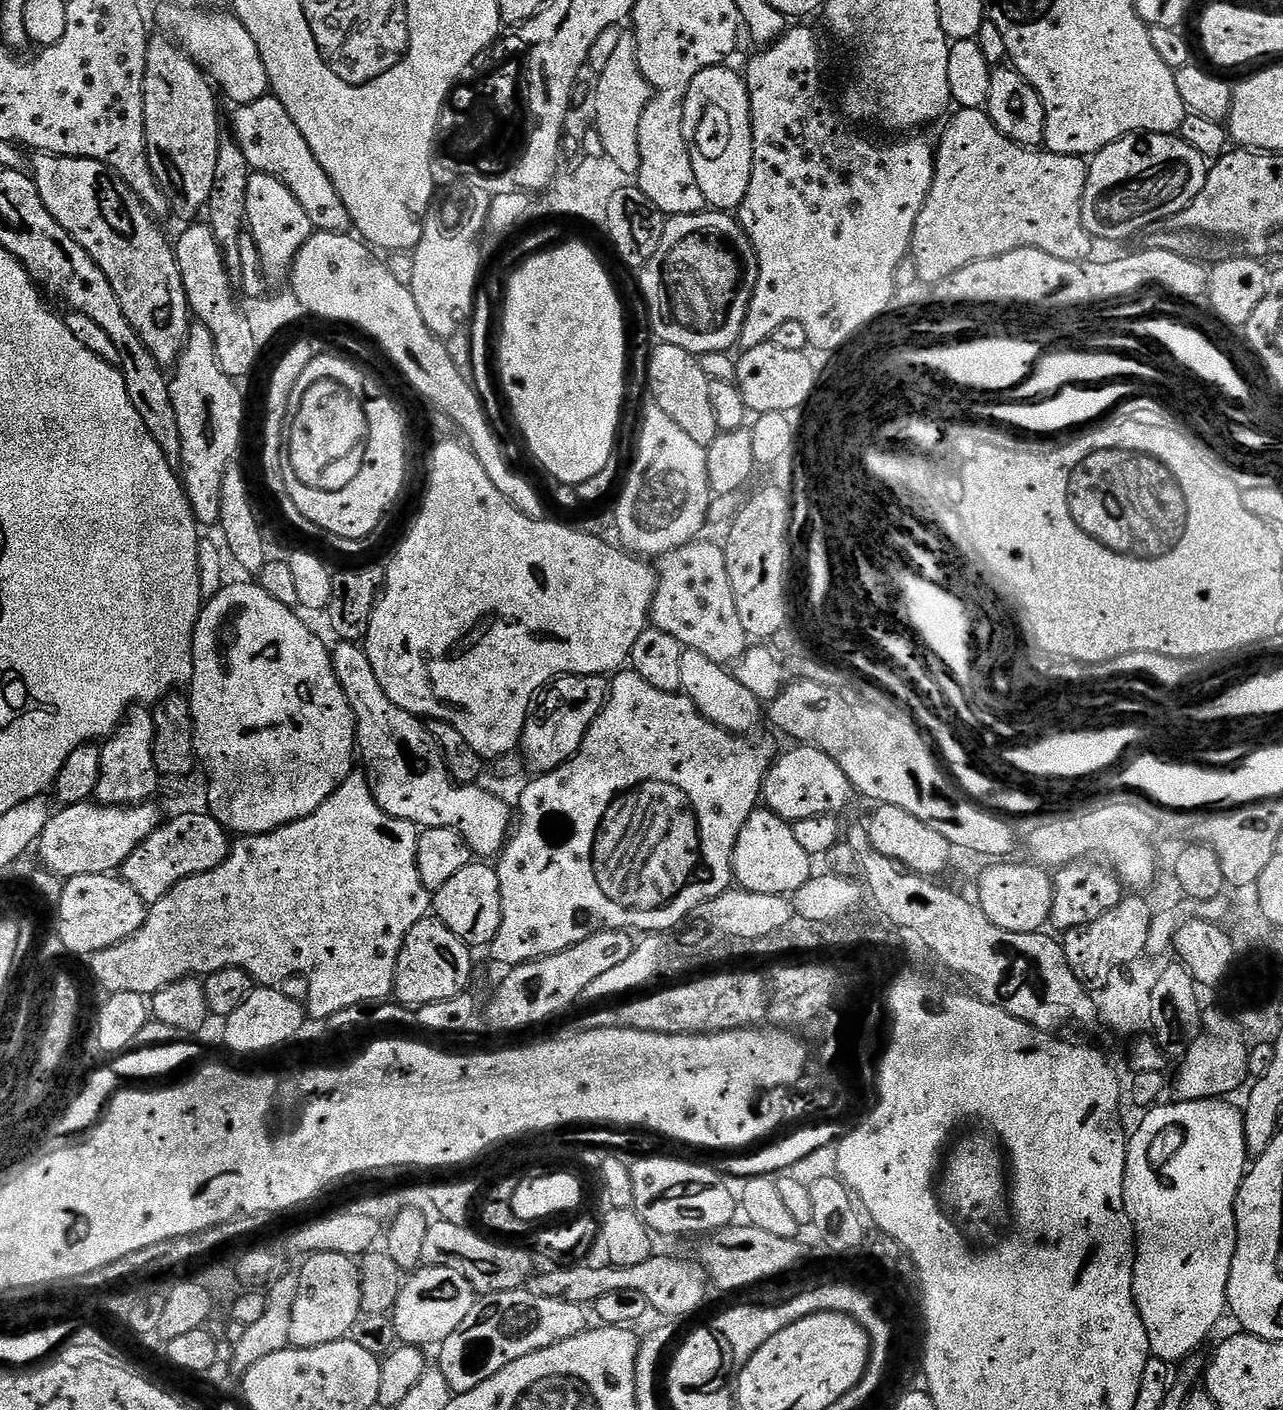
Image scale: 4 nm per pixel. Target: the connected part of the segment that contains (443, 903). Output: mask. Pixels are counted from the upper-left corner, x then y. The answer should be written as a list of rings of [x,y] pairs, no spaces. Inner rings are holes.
[[[473,862],[458,870],[458,874],[454,874],[454,878],[450,878],[442,890],[434,893],[434,915],[450,926],[450,930],[454,930],[454,934],[458,934],[458,938],[462,938],[465,944],[491,945],[502,922],[500,879],[495,867],[488,862]]]

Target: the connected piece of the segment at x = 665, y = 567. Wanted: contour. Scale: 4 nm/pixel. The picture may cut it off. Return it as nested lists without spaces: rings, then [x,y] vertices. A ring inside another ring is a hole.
[[[697,538],[691,544],[659,557],[660,568],[658,567],[656,578],[656,593],[652,599],[650,624],[658,630],[666,630],[666,634],[674,634],[674,638],[678,638],[685,649],[693,648],[698,650],[698,654],[706,654],[706,658],[714,662],[732,666],[748,651],[750,637],[742,628],[742,621],[738,616],[738,605],[734,590],[731,589],[730,574],[727,573],[724,549],[719,543],[711,544],[704,539]]]

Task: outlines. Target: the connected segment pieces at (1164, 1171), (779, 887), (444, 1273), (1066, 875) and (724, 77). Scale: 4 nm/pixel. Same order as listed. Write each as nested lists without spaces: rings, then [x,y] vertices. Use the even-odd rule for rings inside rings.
[[[1177,1099],[1174,1104],[1161,1102],[1155,1108],[1147,1109],[1136,1129],[1131,1129],[1128,1137],[1128,1153],[1126,1154],[1126,1174],[1124,1175],[1124,1213],[1130,1218],[1133,1230],[1136,1231],[1136,1265],[1132,1271],[1132,1293],[1142,1318],[1142,1326],[1146,1326],[1146,1334],[1150,1338],[1152,1356],[1158,1360],[1183,1362],[1203,1346],[1208,1335],[1216,1328],[1216,1323],[1226,1316],[1228,1307],[1228,1283],[1230,1270],[1236,1253],[1236,1195],[1240,1184],[1244,1181],[1246,1169],[1250,1164],[1246,1134],[1244,1133],[1244,1114],[1239,1107],[1235,1108],[1227,1099],[1210,1099],[1186,1101]]]
[[[767,806],[757,807],[750,814],[742,834],[738,836],[732,861],[735,883],[744,891],[754,894],[788,896],[806,886],[806,882],[814,875],[813,857],[802,850],[798,838],[794,838],[792,824]]]
[[[424,1266],[413,1271],[403,1281],[398,1302],[391,1313],[393,1322],[398,1326],[400,1344],[414,1344],[422,1349],[427,1349],[428,1344],[443,1344],[450,1334],[454,1334],[454,1330],[458,1330],[458,1326],[462,1326],[466,1314],[474,1310],[477,1299],[476,1287],[465,1276],[458,1274],[458,1270]]]
[[[1085,858],[1075,864],[1057,867],[1052,881],[1051,927],[1061,928],[1064,934],[1084,928],[1102,918],[1102,914],[1114,910],[1125,895],[1125,885],[1107,863]]]
[[[717,66],[702,70],[694,82],[690,82],[688,96],[684,100],[684,122],[690,129],[690,151],[692,153],[692,165],[694,166],[694,178],[698,178],[698,186],[704,195],[704,203],[712,210],[736,210],[746,198],[746,190],[750,190],[750,174],[752,173],[752,163],[754,162],[754,148],[752,146],[752,95],[748,93],[748,82],[743,75],[740,76],[729,66]]]

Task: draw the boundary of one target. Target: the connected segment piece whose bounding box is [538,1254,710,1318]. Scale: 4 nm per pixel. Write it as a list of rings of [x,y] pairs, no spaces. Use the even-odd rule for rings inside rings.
[[[654,1254],[649,1260],[638,1266],[603,1266],[604,1268],[599,1268],[596,1264],[588,1264],[589,1262],[580,1262],[575,1266],[556,1266],[553,1267],[554,1270],[549,1276],[541,1278],[538,1288],[546,1296],[562,1298],[566,1302],[574,1302],[585,1306],[595,1305],[596,1300],[602,1298],[602,1294],[610,1294],[610,1290],[642,1290],[646,1294],[649,1305],[655,1311],[657,1308],[662,1315],[666,1316],[664,1318],[688,1316],[691,1312],[696,1312],[703,1306],[704,1299],[708,1296],[708,1280],[710,1284],[708,1269],[695,1259],[692,1260],[675,1260],[672,1256]]]

